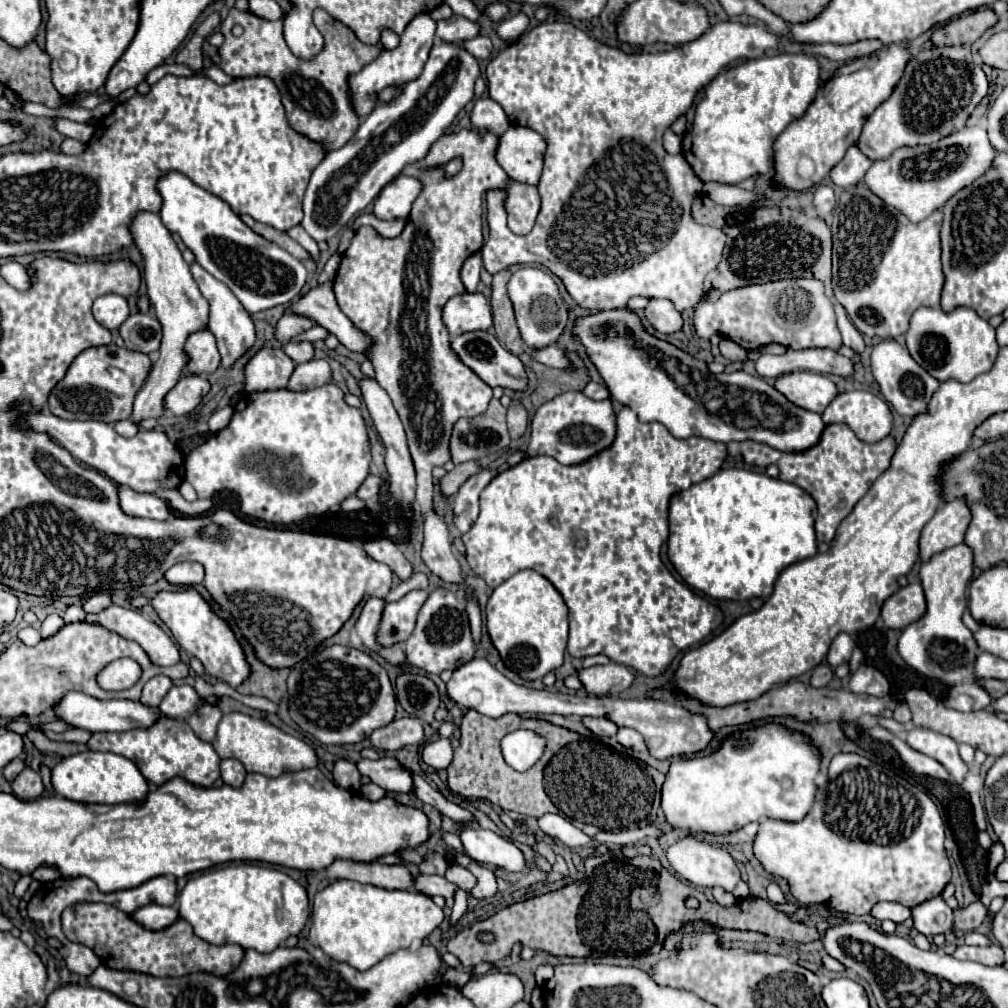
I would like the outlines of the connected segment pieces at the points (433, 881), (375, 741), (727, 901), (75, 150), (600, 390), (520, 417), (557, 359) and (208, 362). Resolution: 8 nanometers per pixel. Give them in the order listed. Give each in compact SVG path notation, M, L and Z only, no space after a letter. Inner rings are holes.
M421 874L415 882L415 890L427 894L427 896L443 896L443 898L453 898L457 892L457 886L447 882L443 876L425 876Z
M415 718L393 720L389 726L375 730L369 740L377 750L397 750L407 744L421 744L423 724Z
M713 888L713 896L715 896L715 902L719 906L733 906L737 902L737 898L731 892L723 890L723 888Z
M65 138L65 142L61 144L61 152L65 154L83 154L83 150L85 150L85 142L73 138Z
M589 382L583 388L583 394L587 394L587 398L591 398L591 400L605 400L605 398L609 398L607 388L603 384L595 384L595 382Z
M513 402L513 406L507 410L507 426L509 426L509 434L513 440L517 440L525 434L527 426L529 426L529 416L519 402Z
M551 344L551 346L545 346L545 348L539 348L539 350L529 350L527 352L541 364L545 366L555 366L555 368L569 368L569 360L567 356L563 354L563 350L559 350L559 346Z
M199 330L187 338L185 352L189 354L189 364L185 374L211 374L219 368L219 348L211 330Z

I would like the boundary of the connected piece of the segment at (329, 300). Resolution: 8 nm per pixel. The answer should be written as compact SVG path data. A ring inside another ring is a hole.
M333 282L319 284L311 288L307 294L303 294L299 300L295 300L289 306L289 312L313 318L319 326L327 328L331 334L339 338L343 346L347 346L353 352L365 352L365 348L371 344L371 338L359 332L351 320L339 310L339 304L335 302Z

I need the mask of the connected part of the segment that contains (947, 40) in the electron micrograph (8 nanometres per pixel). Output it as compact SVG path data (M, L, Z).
M989 8L985 10L977 10L971 14L963 14L959 18L949 20L945 26L939 26L933 30L933 44L935 46L969 46L973 44L977 38L981 38L981 34L991 28L997 22L997 14Z

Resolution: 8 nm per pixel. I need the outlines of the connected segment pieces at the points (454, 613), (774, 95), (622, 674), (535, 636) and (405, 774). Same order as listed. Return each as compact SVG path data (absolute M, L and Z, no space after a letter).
M437 588L429 594L427 602L419 610L417 626L405 642L405 654L407 654L409 664L431 674L441 674L447 668L455 670L463 666L465 662L473 660L475 640L471 638L467 610L465 610L465 604L459 602L453 592Z
M775 54L759 60L747 60L739 66L719 72L705 88L705 96L695 106L691 130L683 134L683 156L701 182L737 184L757 174L773 170L773 140L787 128L789 122L805 114L819 88L819 64L809 54Z
M609 662L607 666L583 668L579 672L579 680L581 680L581 686L587 694L617 696L619 692L623 692L625 688L631 686L633 674L627 666L617 664L617 662Z
M521 570L497 586L485 608L487 634L503 664L533 682L563 664L567 648L567 606L555 586L535 570Z
M393 756L379 760L361 760L357 762L357 768L363 776L369 776L371 782L381 786L387 794L393 792L415 794L415 782L411 778L411 772L405 770L401 762Z

